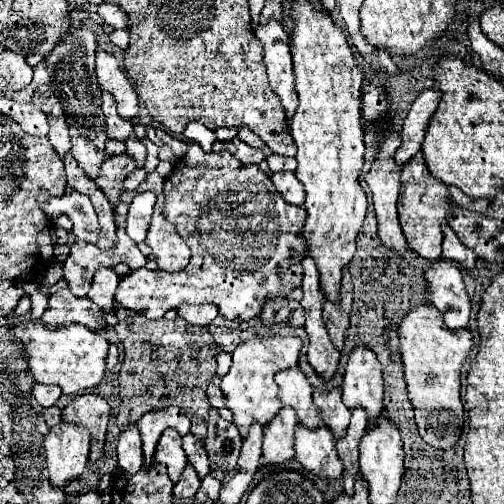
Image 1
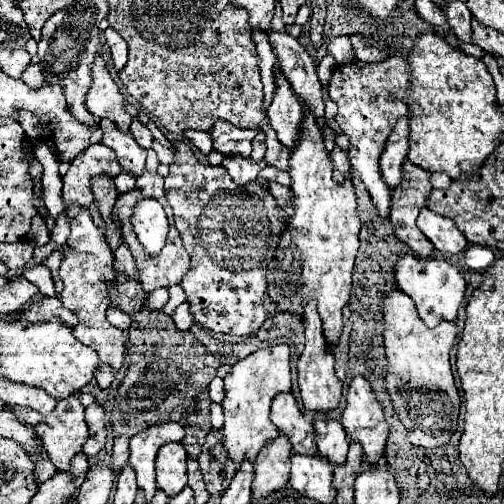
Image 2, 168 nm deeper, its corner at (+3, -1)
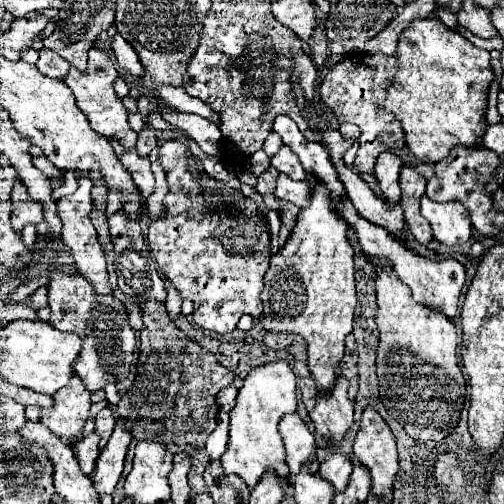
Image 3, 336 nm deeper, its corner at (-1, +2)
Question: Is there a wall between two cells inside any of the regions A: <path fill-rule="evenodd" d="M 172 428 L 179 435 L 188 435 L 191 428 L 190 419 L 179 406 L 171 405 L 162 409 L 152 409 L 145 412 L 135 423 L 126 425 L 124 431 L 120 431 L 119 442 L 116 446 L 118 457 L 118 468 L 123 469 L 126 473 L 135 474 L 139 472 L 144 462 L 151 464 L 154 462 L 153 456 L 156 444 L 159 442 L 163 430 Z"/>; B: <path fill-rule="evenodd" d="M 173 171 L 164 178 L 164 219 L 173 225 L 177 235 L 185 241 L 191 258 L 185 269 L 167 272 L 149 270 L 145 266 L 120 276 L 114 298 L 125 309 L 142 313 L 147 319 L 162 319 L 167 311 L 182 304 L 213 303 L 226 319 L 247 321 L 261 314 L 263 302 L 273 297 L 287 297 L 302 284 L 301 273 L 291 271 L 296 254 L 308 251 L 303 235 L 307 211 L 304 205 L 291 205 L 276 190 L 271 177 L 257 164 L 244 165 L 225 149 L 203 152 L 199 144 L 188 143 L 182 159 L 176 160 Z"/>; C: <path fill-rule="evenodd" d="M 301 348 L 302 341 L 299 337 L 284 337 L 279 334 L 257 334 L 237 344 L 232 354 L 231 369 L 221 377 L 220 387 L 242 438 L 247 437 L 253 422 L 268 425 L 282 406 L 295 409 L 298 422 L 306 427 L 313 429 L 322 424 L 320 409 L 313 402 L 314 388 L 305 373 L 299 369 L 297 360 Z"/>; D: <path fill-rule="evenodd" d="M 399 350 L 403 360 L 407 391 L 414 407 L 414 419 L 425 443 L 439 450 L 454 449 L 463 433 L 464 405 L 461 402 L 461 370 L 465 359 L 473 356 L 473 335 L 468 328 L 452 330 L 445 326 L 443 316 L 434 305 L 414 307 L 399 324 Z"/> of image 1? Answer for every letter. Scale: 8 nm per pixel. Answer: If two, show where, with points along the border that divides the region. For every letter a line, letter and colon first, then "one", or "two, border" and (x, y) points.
A: two, border (136, 421), (140, 433), (144, 461)
B: one
C: two, border (297, 364), (282, 368), (273, 377), (278, 386), (278, 398), (282, 405)
D: one

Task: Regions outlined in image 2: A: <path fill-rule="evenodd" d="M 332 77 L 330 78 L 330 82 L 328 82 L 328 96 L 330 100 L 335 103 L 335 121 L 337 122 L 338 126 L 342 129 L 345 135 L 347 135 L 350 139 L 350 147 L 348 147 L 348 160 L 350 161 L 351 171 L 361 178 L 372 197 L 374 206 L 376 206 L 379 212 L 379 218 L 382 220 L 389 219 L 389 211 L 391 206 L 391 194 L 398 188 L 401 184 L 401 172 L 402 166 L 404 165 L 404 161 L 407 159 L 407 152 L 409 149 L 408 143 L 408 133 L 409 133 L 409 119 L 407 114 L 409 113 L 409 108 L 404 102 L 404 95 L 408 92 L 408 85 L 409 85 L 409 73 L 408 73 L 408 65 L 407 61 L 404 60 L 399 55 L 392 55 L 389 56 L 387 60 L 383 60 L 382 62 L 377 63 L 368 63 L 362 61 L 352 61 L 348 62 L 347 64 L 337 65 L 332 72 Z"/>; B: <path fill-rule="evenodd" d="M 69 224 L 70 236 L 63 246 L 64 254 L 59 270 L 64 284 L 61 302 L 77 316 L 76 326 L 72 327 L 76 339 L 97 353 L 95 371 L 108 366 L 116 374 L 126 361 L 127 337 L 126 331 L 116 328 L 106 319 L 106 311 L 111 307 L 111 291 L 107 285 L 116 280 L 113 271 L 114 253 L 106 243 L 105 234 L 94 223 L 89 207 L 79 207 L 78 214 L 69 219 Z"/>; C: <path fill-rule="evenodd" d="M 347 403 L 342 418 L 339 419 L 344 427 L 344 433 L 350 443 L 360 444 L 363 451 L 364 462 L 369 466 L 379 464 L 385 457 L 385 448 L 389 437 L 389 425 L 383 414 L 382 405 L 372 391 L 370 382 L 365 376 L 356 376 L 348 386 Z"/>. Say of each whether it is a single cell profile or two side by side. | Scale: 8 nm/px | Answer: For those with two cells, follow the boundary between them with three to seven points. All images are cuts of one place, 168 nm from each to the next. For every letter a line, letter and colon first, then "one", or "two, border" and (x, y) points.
A: two, border (406, 117), (401, 118), (389, 132), (378, 160), (380, 176), (392, 191)
B: one
C: one

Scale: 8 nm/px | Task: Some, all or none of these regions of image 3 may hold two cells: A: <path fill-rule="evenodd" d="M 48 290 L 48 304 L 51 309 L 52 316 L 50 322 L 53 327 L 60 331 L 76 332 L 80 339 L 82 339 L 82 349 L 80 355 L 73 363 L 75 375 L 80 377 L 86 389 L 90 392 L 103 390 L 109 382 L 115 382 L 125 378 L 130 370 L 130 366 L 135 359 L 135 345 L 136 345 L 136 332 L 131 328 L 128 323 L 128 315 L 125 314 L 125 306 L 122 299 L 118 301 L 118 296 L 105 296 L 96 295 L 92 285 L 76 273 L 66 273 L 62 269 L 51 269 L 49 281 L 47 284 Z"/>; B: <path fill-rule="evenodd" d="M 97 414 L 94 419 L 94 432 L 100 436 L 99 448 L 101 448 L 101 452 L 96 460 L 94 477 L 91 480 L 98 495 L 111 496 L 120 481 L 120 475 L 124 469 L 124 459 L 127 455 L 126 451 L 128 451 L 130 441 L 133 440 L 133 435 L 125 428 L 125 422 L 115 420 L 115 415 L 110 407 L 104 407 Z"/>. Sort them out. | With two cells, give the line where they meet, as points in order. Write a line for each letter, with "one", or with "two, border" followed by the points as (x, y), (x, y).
A: one
B: two, border (117, 421), (105, 445), (101, 448)

